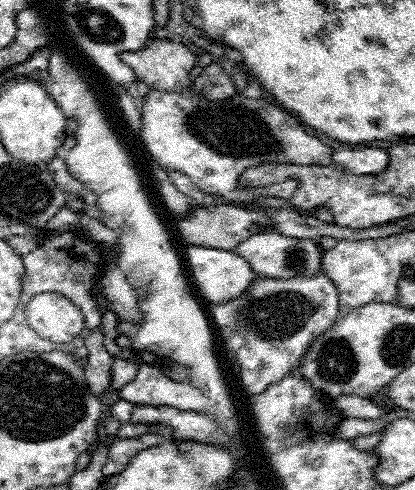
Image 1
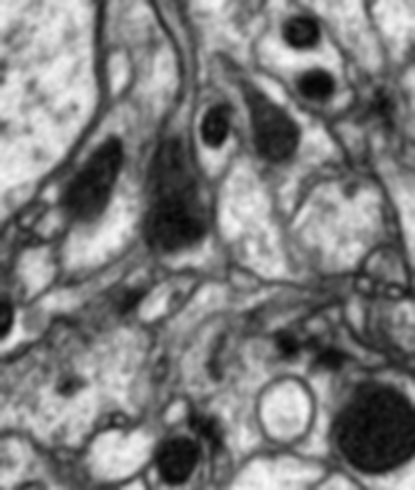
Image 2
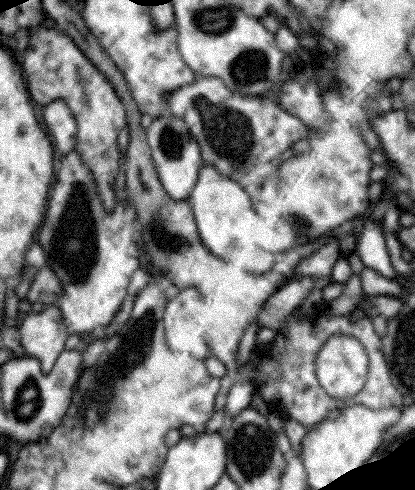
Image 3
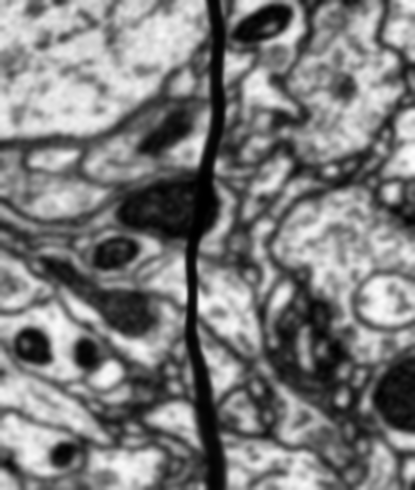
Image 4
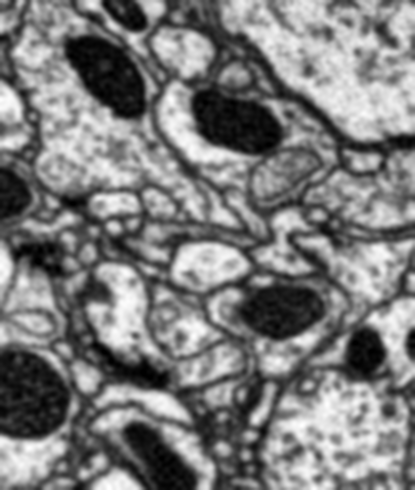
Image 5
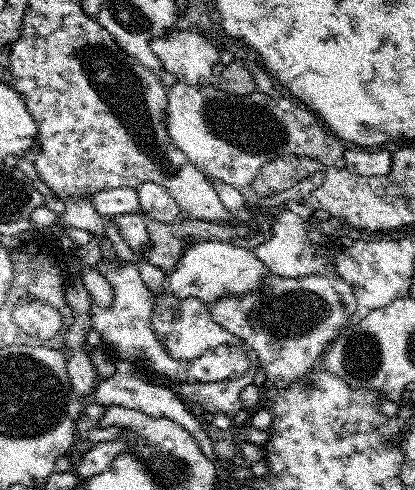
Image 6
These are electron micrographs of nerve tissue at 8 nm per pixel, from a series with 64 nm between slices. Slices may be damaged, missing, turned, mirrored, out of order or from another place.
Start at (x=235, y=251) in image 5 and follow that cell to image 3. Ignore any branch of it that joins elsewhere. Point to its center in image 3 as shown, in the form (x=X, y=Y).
(x=231, y=228)

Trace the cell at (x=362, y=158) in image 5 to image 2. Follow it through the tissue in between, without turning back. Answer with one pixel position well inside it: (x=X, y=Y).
(x=118, y=70)

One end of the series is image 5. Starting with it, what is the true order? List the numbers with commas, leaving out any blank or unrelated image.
5, 6, 1, 3, 2, 4

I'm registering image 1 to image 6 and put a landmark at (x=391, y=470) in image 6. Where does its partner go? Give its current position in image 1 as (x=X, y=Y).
(x=371, y=469)

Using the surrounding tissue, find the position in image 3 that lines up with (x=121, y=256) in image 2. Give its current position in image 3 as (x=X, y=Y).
(x=124, y=292)

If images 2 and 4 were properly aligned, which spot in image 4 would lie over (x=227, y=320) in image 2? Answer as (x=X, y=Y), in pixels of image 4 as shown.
(x=294, y=249)

